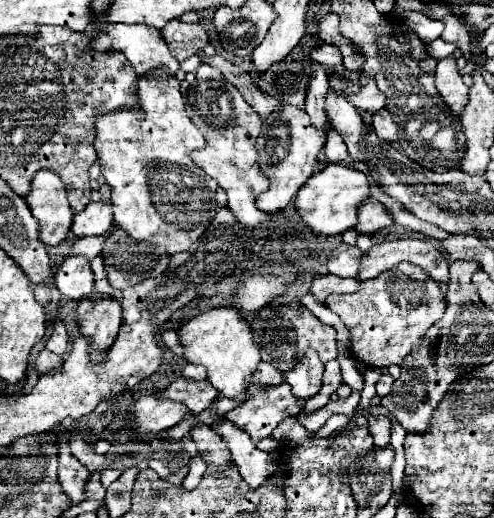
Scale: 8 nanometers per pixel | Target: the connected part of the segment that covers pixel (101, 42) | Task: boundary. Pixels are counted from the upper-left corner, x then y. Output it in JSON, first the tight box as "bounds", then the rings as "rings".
{"bounds":[91,23,179,75],"rings":[[[121,23],[107,25],[99,35],[93,37],[91,45],[95,51],[101,51],[101,53],[111,53],[111,51],[123,53],[127,57],[127,61],[133,65],[133,69],[137,71],[137,75],[143,75],[157,67],[167,67],[171,71],[171,75],[175,75],[179,69],[179,63],[171,55],[167,43],[161,39],[161,33],[147,25],[121,25]]]}

